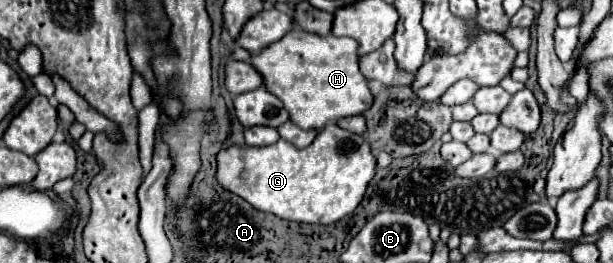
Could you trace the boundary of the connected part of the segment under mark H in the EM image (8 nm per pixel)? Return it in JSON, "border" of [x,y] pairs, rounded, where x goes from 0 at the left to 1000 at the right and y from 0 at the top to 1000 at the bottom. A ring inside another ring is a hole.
{"border":[[[481,99],[455,160],[409,213],[409,243],[426,274],[432,335],[449,357],[494,494],[527,494],[533,464],[592,433],[608,395],[602,312],[586,266],[586,160],[553,137],[517,137]]]}

